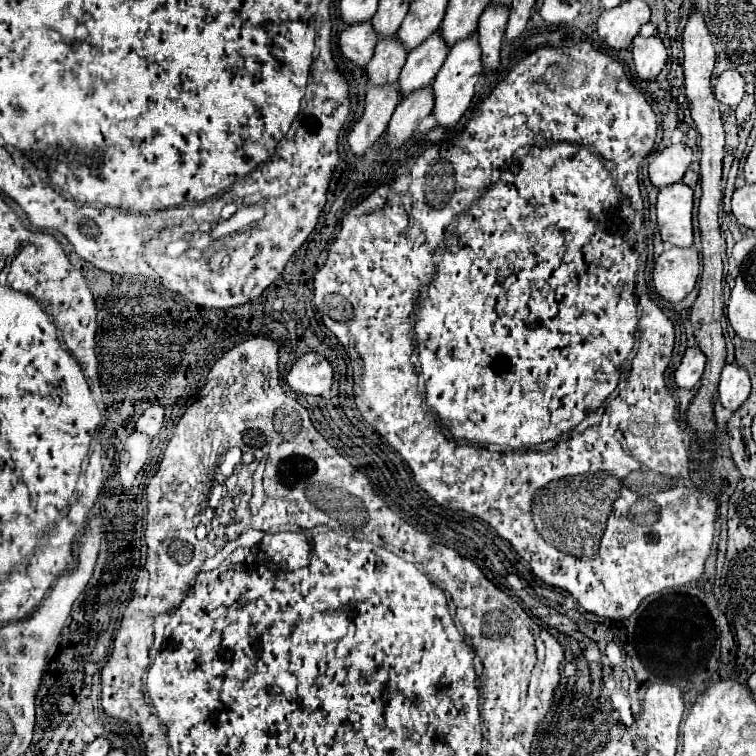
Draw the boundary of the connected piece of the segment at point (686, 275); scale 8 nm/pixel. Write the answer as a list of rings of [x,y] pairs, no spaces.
[[[691,248],[665,250],[653,268],[653,286],[669,302],[683,300],[699,278],[699,252]]]

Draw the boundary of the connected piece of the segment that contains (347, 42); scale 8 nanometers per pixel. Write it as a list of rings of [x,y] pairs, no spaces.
[[[371,22],[353,24],[347,26],[339,36],[339,50],[345,56],[345,60],[357,68],[363,68],[375,50],[377,34],[371,26]]]

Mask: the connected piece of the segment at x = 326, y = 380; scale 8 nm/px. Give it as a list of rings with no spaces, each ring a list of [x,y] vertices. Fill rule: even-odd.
[[[309,352],[295,360],[287,374],[287,384],[299,392],[309,396],[321,396],[325,392],[331,392],[333,386],[333,368],[327,358]]]

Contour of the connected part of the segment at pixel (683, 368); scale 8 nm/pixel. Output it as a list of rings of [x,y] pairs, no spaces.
[[[689,348],[675,370],[675,384],[683,390],[693,390],[703,374],[705,368],[705,356],[699,348]]]

